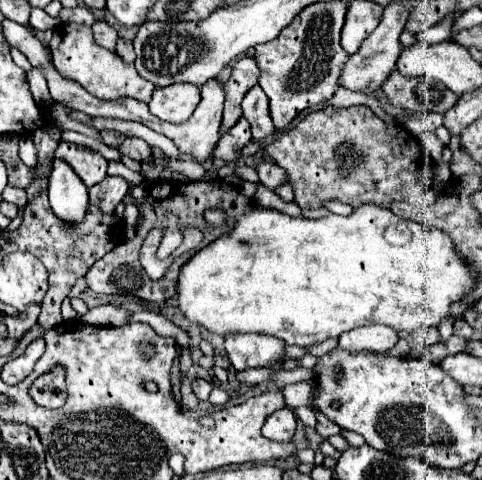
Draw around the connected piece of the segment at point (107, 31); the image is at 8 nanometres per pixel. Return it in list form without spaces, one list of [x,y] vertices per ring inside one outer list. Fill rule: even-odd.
[[[96,22],[92,26],[94,36],[96,36],[96,44],[100,44],[102,48],[108,48],[112,52],[116,52],[116,40],[118,40],[118,32],[108,24],[108,22]]]

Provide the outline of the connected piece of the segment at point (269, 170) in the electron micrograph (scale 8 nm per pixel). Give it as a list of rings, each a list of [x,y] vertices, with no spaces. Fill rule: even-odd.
[[[260,162],[260,164],[256,166],[256,172],[258,172],[260,182],[262,182],[266,188],[270,188],[270,190],[274,190],[276,186],[288,182],[288,176],[284,176],[284,170],[282,170],[280,166],[276,166],[276,164]]]

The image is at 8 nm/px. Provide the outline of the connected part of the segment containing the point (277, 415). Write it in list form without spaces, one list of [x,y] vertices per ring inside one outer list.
[[[290,408],[274,412],[262,426],[262,436],[276,442],[290,442],[296,432],[296,416]]]

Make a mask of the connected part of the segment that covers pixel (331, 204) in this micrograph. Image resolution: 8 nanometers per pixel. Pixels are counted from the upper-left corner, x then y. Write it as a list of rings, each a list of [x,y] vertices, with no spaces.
[[[328,200],[328,202],[324,202],[324,206],[322,206],[322,208],[330,210],[332,214],[344,214],[344,216],[348,216],[348,212],[352,212],[352,210],[354,210],[352,206],[342,204],[340,200]]]

